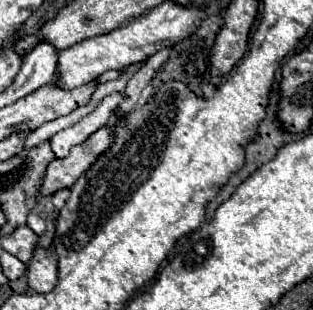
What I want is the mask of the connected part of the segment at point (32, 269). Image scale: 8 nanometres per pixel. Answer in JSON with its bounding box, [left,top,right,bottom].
[27,247,57,293]

